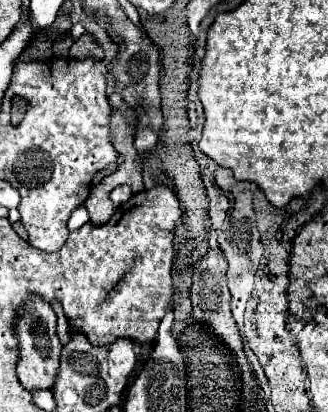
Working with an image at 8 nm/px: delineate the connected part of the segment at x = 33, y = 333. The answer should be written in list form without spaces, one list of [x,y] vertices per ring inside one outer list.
[[[38,296],[28,302],[28,308],[20,314],[16,320],[18,328],[18,350],[20,350],[20,362],[18,362],[18,378],[26,390],[50,390],[54,386],[54,380],[58,376],[60,368],[60,352],[62,344],[56,334],[56,314],[50,308],[50,304],[44,304]]]

